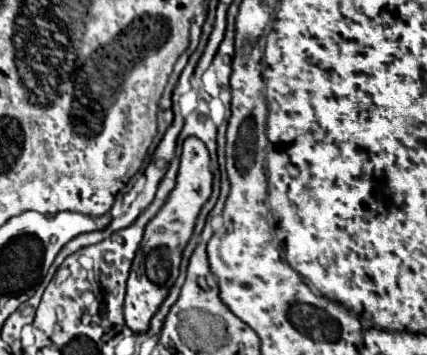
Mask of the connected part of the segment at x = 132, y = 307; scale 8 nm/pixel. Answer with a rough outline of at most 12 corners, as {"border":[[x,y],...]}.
{"border":[[183,142],[177,186],[147,224],[125,324],[145,334],[179,276],[213,190],[209,152]]}

